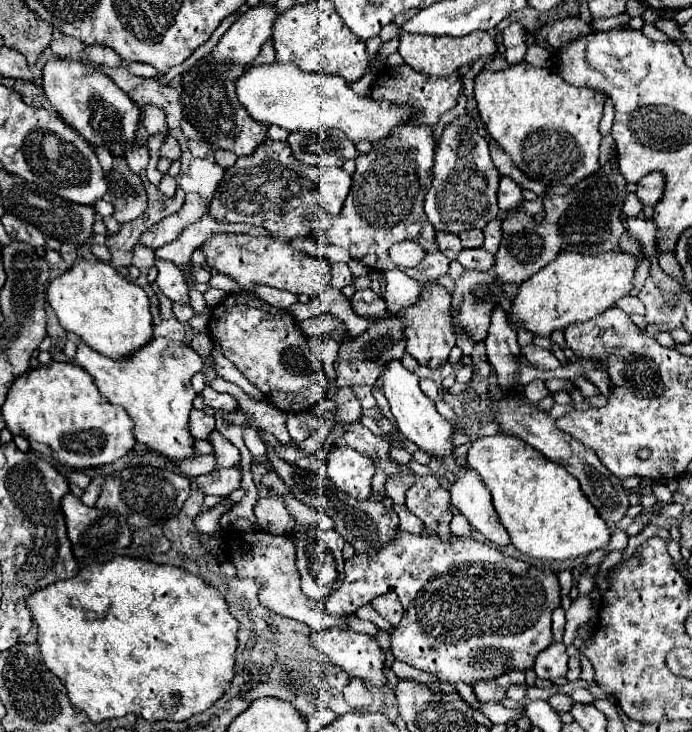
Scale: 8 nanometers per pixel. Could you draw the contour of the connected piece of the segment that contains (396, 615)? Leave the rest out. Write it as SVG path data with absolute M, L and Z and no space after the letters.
M386 592L386 594L378 596L378 598L374 598L372 606L374 606L386 620L390 620L392 626L398 626L398 622L402 620L404 610L402 610L402 604L398 602L398 596L396 596L394 592Z

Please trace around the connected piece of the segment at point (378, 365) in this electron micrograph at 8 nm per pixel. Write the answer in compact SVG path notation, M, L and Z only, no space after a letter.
M390 316L386 320L378 320L364 334L360 334L356 338L350 338L346 344L342 344L342 358L340 358L340 362L336 362L342 368L336 368L336 372L338 372L338 382L336 384L338 384L338 388L342 388L342 386L356 386L356 384L370 384L372 386L378 380L378 376L382 372L382 366L386 366L386 362L390 362L390 360L400 360L404 354L406 354L404 322L398 316Z

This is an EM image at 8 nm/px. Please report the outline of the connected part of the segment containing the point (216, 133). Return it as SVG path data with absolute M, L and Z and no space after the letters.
M268 40L260 54L254 58L254 62L246 64L246 66L232 66L226 62L204 62L200 66L194 66L192 70L186 70L182 74L182 106L184 106L184 118L202 134L204 140L208 140L210 144L222 148L222 150L230 150L236 156L248 156L252 154L264 140L266 140L266 132L268 126L250 118L248 112L244 110L244 106L240 106L238 98L236 98L236 80L240 78L240 74L250 68L250 66L258 66L258 64L272 64L274 62L274 48L272 42Z

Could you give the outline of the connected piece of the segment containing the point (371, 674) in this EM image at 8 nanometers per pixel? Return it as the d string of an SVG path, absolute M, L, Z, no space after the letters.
M330 628L330 630L324 630L324 632L314 632L312 644L314 644L316 650L326 654L336 666L340 666L350 678L360 678L362 682L366 682L368 686L374 686L374 688L386 686L386 676L384 676L386 656L384 656L380 644L372 636L358 634L358 632L352 632L352 630Z

